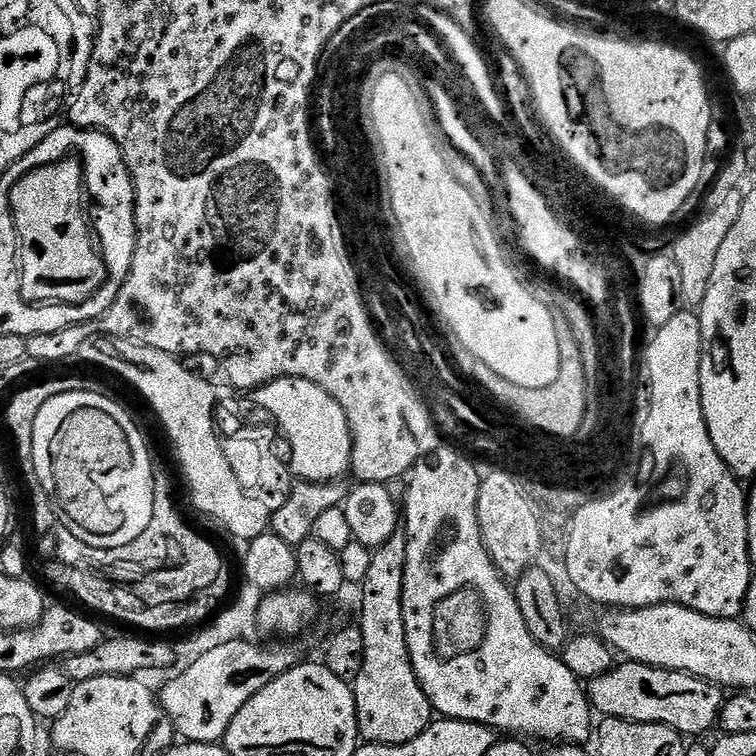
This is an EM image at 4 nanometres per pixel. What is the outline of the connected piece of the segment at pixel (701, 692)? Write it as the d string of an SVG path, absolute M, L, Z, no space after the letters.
M635 662L621 665L621 668L614 666L606 674L587 681L586 695L593 713L639 724L670 726L685 738L700 738L703 732L717 727L726 699L719 687L697 680L689 672L671 672Z

